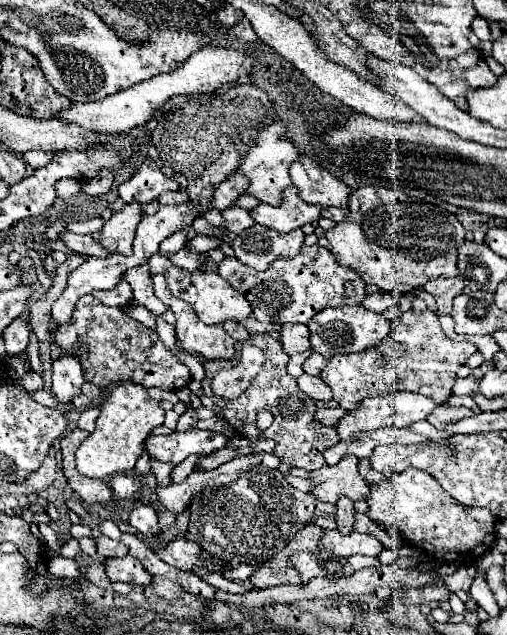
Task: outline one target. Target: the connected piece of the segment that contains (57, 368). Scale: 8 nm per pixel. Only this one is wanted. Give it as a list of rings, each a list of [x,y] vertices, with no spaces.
[[[60,356],[52,362],[52,392],[64,404],[70,404],[74,396],[80,394],[84,384],[84,374],[78,356]]]

